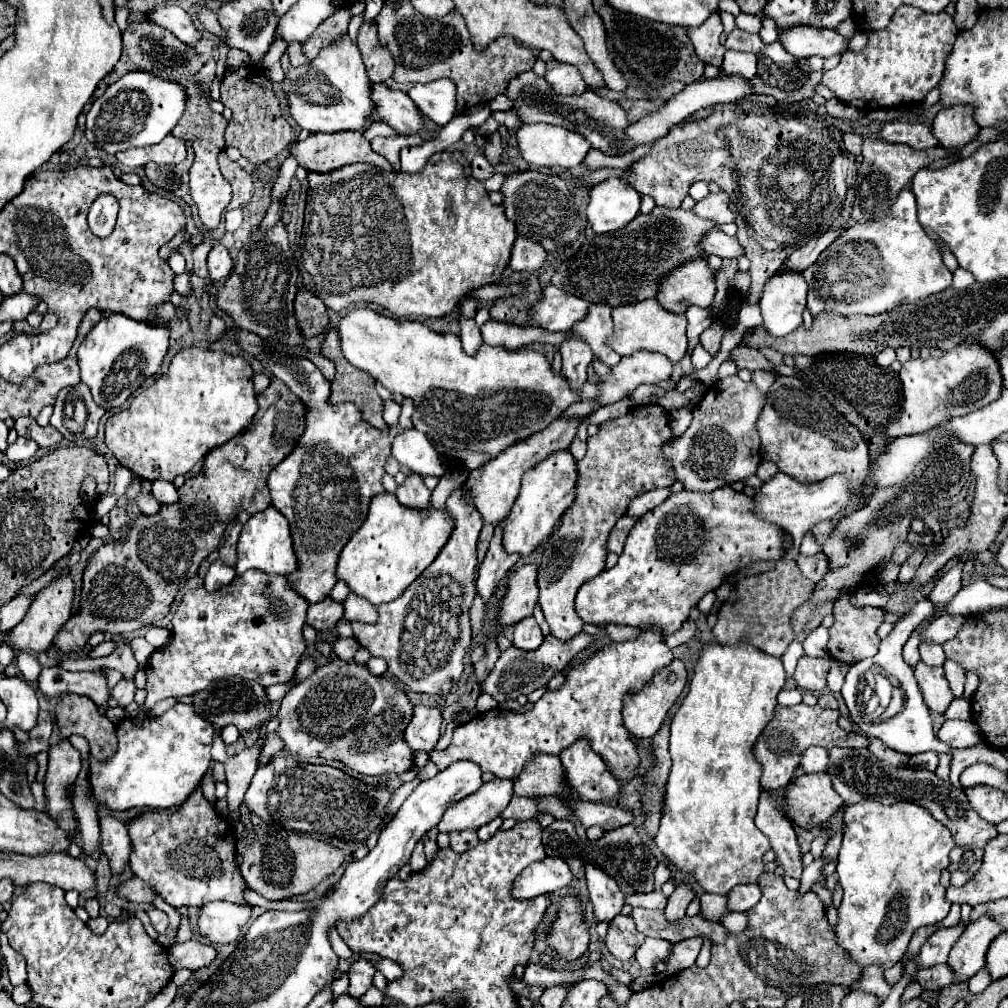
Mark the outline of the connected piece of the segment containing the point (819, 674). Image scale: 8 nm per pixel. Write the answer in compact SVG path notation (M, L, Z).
M801 656L797 670L795 670L795 682L813 694L823 692L827 686L827 672L829 672L829 658L811 658L811 656Z

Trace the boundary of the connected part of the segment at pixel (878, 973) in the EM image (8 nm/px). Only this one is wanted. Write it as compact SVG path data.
M869 966L863 970L861 974L861 980L857 980L853 984L853 990L865 990L865 992L871 992L871 994L877 994L881 1000L887 998L891 986L883 980L883 968L879 966Z

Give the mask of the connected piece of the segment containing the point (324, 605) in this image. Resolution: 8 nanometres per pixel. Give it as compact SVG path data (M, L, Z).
M323 598L321 602L315 602L307 610L307 624L311 624L315 630L325 632L335 628L335 624L343 618L343 604L335 602L333 598Z

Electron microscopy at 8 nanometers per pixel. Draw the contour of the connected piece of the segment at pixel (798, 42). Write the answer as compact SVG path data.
M797 24L791 30L785 28L779 32L779 42L783 48L793 54L795 58L809 58L809 56L833 56L847 50L847 40L841 38L835 30L827 28L811 28Z

